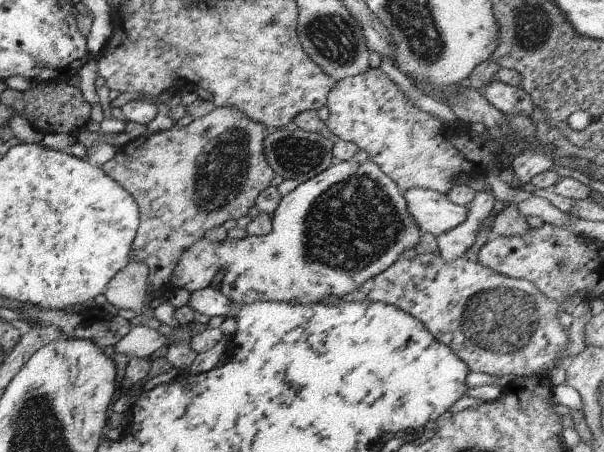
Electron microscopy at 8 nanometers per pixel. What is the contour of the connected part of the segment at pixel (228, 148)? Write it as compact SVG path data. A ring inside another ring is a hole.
M236 105L227 108L217 107L207 115L195 118L194 121L191 121L187 126L179 127L178 125L174 125L170 130L147 134L130 140L120 148L113 159L110 159L100 167L107 175L110 175L117 183L121 184L123 189L126 189L133 196L133 199L137 202L138 208L140 209L140 226L138 227L134 242L132 243L130 263L138 262L139 260L147 262L150 272L148 287L146 289L148 290L150 285L154 285L155 289L157 289L154 296L169 287L174 288L170 283L170 275L174 267L178 264L178 259L181 257L181 254L185 252L188 247L191 247L192 243L201 239L208 229L221 226L225 221L231 219L231 217L233 217L233 219L239 219L239 217L248 214L251 206L255 205L257 196L271 185L274 171L267 163L263 147L267 134L269 134L269 131L261 122L251 119Z

